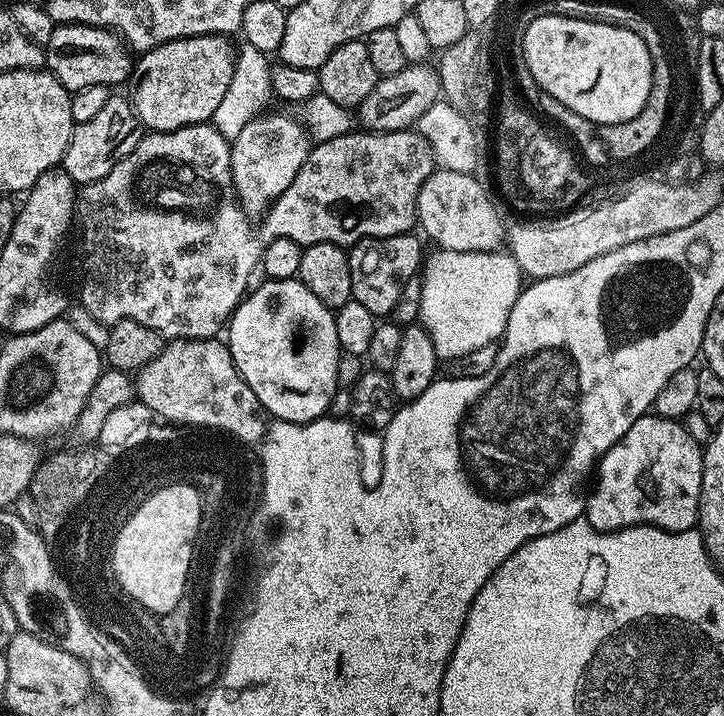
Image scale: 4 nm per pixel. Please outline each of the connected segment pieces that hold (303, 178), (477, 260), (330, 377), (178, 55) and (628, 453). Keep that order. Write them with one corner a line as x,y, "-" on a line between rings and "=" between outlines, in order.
353,130
342,134
338,138
330,138
329,140
319,141
309,151
306,162
302,162
302,170
298,170
298,174
294,174
294,182
279,196
278,199
272,201
267,209
268,228
272,231
273,237
285,236
294,241
295,244
307,246
309,244
338,244
341,246
351,246
359,240
366,240
378,236
403,236
409,231
411,224
417,223
416,218
416,195
422,182
426,180
428,175
434,171
434,161
432,158
432,150
424,137
416,130
401,130
399,132
373,132
371,130
=
443,250
433,251
433,256
423,261
422,275
422,302
420,303
420,319
419,323
428,329
430,338
434,342
434,350
437,357
447,358
450,356
461,356
462,354
470,354
470,350
478,350
478,346
486,346
487,344
496,344
503,337
504,327
510,318
510,310
514,310
514,302
522,291
522,273
519,266
514,262
514,258
507,251
493,250
490,252
446,252
=
298,278
263,281
251,289
236,306
226,324
226,343
234,366
258,398
260,407
269,417
288,420
291,424
309,424
329,411
338,393
336,375
341,358
338,330
333,309
327,308
=
183,36
150,49
133,63
126,99
149,133
211,121
233,77
234,48
227,42
221,36
=
642,414
626,430
626,434
617,442
606,455
598,461
598,473
600,477
596,480
596,489
589,491
586,496
586,519
588,525
595,532
620,532
623,528
637,528
640,524
650,524
655,528
661,528
663,532
690,532
697,527
700,519
700,491
702,490
702,466
704,465
704,453
702,444
695,441
687,433
683,423
679,419
668,419
657,414

